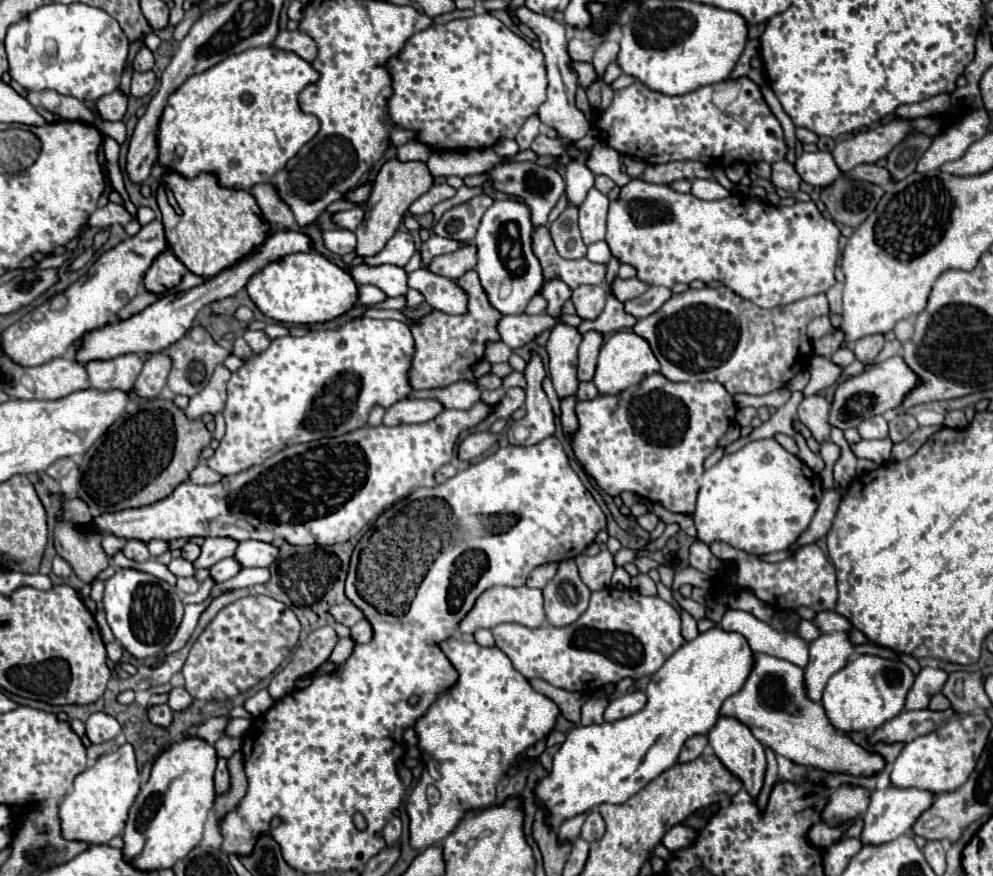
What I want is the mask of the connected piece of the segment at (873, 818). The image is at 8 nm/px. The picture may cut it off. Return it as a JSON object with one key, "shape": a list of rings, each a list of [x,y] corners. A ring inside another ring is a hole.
{"shape":[[[893,787],[875,789],[871,793],[869,809],[865,811],[865,817],[863,817],[865,827],[859,841],[863,845],[879,847],[879,845],[891,843],[901,835],[907,835],[913,821],[917,819],[917,813],[921,813],[921,809],[929,809],[931,803],[933,803],[933,793],[921,793],[921,789],[893,789]]]}

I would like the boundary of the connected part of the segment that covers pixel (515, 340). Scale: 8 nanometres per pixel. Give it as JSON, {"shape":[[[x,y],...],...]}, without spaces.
{"shape":[[[541,313],[541,315],[503,315],[497,323],[497,331],[501,335],[501,341],[505,341],[511,349],[523,347],[525,343],[533,341],[539,333],[545,329],[551,329],[557,323],[567,323],[571,327],[577,327],[581,323],[581,317],[577,315],[565,315],[561,313],[559,317]]]}

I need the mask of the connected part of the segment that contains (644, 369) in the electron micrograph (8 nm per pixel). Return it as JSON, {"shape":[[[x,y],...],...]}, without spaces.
{"shape":[[[619,331],[619,333],[613,333],[613,337],[607,339],[607,343],[601,347],[593,383],[601,395],[617,395],[625,391],[627,387],[641,383],[643,377],[657,373],[657,371],[659,371],[659,363],[653,351],[649,349],[647,341],[643,337],[637,337],[631,331]]]}

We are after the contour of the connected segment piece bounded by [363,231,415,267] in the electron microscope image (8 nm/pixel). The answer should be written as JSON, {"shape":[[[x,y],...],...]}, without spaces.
{"shape":[[[397,231],[385,245],[385,249],[373,257],[363,259],[365,265],[377,267],[377,265],[397,265],[397,267],[405,267],[405,263],[413,257],[415,253],[415,245],[413,245],[413,237],[407,231]]]}

